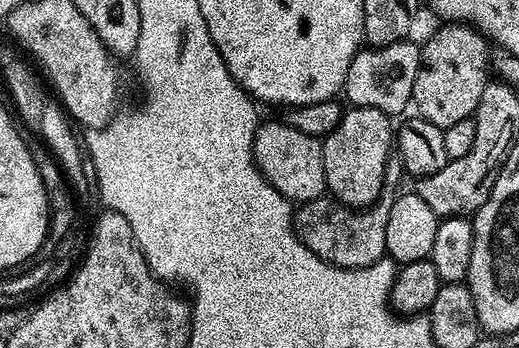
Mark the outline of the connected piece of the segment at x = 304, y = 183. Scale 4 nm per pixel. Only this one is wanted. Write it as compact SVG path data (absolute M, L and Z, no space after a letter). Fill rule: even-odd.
M282 119L257 124L256 134L252 140L252 160L260 168L262 176L275 187L283 197L293 203L313 201L326 193L326 175L324 174L324 151L321 142L310 135L302 135L302 131L294 131Z

